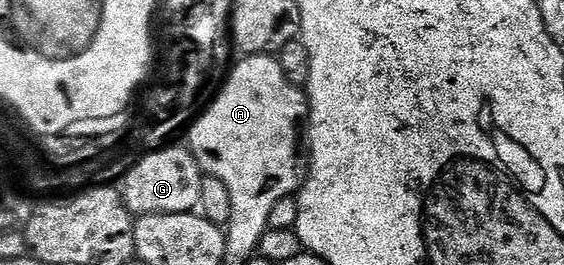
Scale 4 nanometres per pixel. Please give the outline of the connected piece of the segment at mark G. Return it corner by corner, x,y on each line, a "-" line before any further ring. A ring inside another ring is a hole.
164,145
148,151
127,171
121,182
121,194
132,216
149,213
194,212
199,206
201,181
204,174
186,146

